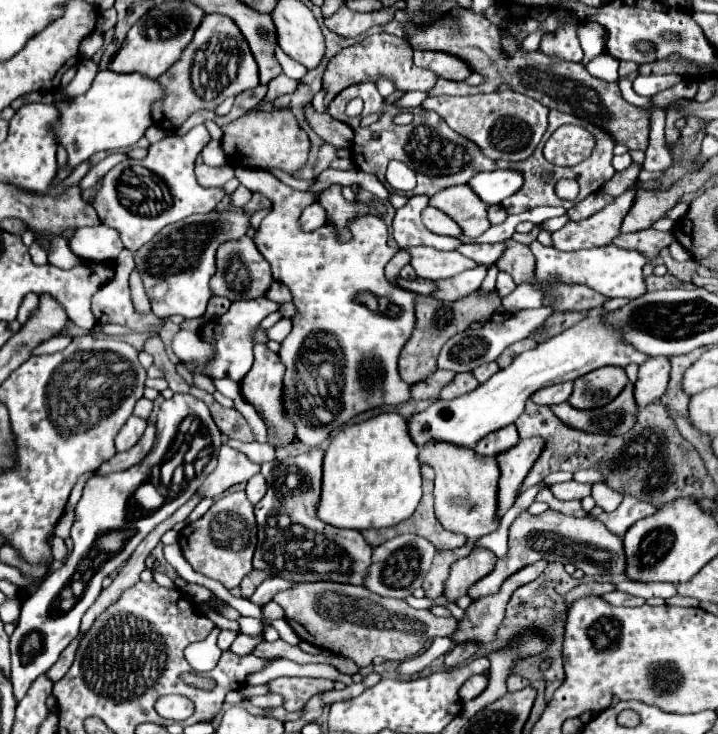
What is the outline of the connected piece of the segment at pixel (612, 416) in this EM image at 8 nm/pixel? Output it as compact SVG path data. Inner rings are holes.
M627 384L613 402L599 410L573 410L567 402L563 402L553 406L553 412L565 424L585 432L609 436L625 434L637 422L637 402L633 398L633 384Z

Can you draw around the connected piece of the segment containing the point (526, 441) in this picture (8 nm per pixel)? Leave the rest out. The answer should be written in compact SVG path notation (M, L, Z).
M523 438L517 442L517 446L497 454L497 464L501 470L499 476L499 490L497 490L497 515L503 515L513 506L515 498L519 496L521 484L529 470L533 468L535 460L541 456L545 448L543 438Z

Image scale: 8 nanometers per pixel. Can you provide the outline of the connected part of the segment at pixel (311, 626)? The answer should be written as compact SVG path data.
M305 582L293 590L275 594L273 600L285 610L287 624L301 640L321 650L347 656L355 660L359 668L369 666L377 656L387 660L407 660L419 654L427 640L449 636L457 628L453 616L433 616L429 610L411 608L405 600L383 598L353 584Z

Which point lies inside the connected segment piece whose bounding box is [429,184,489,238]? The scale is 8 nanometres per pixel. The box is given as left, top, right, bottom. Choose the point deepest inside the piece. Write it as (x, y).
(458, 202)

